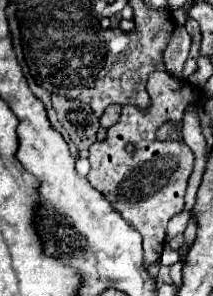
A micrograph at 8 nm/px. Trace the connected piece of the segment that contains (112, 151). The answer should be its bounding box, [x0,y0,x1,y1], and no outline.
[87,71,195,267]

